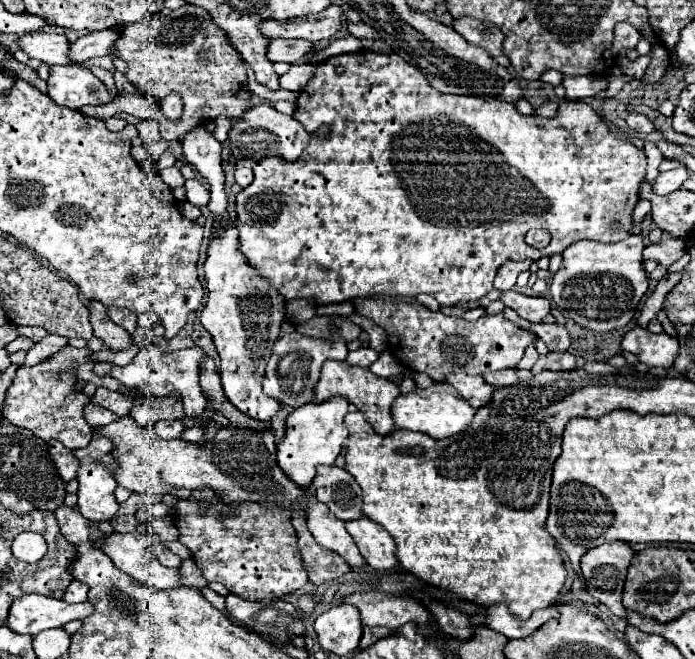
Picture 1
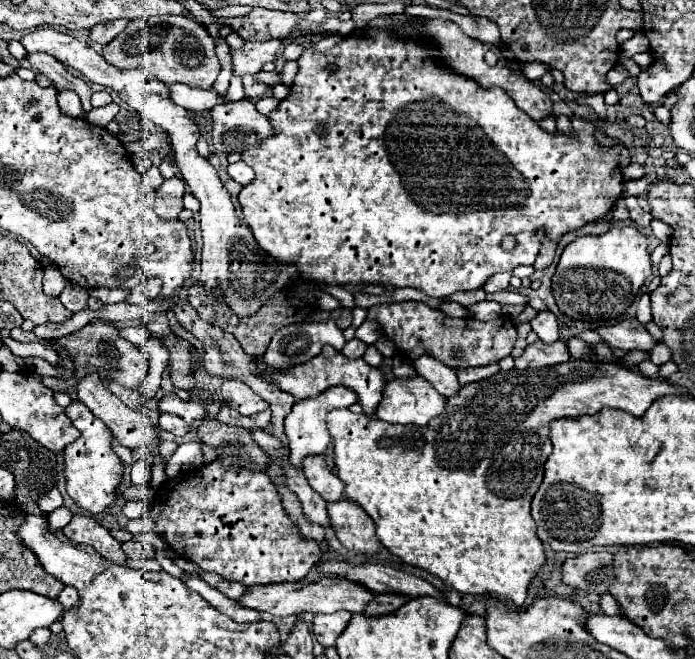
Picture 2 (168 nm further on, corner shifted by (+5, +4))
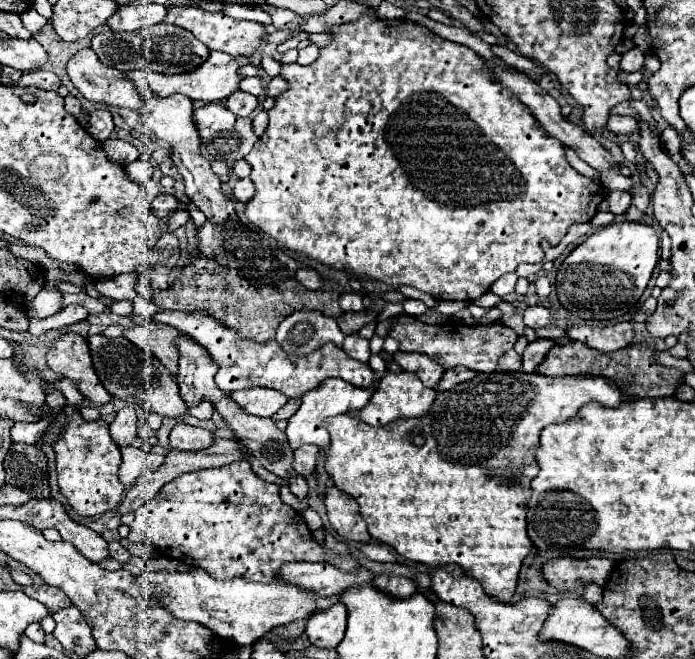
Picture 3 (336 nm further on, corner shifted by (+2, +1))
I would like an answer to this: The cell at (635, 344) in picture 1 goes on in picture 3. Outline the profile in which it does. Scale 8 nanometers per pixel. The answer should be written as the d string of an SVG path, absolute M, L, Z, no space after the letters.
M628 322L614 326L570 326L568 336L600 352L614 352L618 348L626 348L628 344L632 344L634 330Z

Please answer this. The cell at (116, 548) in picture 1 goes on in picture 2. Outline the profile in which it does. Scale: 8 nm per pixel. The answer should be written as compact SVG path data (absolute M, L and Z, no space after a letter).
M75 513L73 519L63 527L63 533L75 543L91 545L107 561L113 561L117 565L125 565L127 561L127 555L121 551L121 543L115 541L111 533L91 517Z

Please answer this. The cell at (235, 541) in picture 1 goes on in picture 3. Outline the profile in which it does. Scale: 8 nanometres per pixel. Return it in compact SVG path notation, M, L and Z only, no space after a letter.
M240 458L232 464L206 468L190 474L182 474L172 482L164 484L160 492L146 504L142 504L134 512L134 522L130 524L130 542L144 542L160 550L162 556L186 562L196 568L204 568L214 580L234 580L246 578L252 582L270 584L276 580L276 572L286 562L306 560L306 562L322 562L324 550L316 544L312 532L308 530L302 514L294 512L280 500L280 488L262 480L248 460Z

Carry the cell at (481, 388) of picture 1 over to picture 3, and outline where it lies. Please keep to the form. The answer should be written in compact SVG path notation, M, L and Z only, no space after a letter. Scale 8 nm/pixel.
M396 352L394 362L398 362L402 366L402 370L406 370L406 372L414 372L422 380L422 384L428 386L428 388L434 388L442 380L442 376L446 372L436 360L428 358L426 354Z

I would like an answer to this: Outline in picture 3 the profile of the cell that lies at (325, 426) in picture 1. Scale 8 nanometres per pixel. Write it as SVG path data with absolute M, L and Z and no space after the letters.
M326 380L320 388L316 388L316 392L304 394L300 408L288 420L288 426L286 426L286 436L288 436L290 448L296 450L304 444L316 444L318 448L326 448L330 444L330 434L324 428L324 420L328 416L350 414L350 412L362 410L368 404L370 396L372 396L372 392L368 392L368 388L352 388L352 384L344 384L344 380Z

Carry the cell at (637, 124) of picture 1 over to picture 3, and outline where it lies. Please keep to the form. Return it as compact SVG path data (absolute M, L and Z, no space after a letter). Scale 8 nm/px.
M612 114L610 120L608 120L608 128L616 134L634 134L640 130L640 124L636 118L630 118L630 116L616 116Z

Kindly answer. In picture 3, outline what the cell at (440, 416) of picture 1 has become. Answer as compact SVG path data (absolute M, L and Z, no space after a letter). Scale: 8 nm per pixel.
M388 372L384 378L378 380L378 386L376 386L370 402L356 416L370 426L386 426L400 418L404 418L404 420L424 418L430 412L434 400L436 400L436 390L424 388L424 384L420 384L418 376L412 376L412 372L400 372L400 374Z

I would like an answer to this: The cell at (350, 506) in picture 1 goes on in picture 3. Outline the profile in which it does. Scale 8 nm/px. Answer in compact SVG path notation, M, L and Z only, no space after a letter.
M304 446L304 448L294 450L294 470L304 478L316 476L318 454L320 454L320 448L316 446Z

